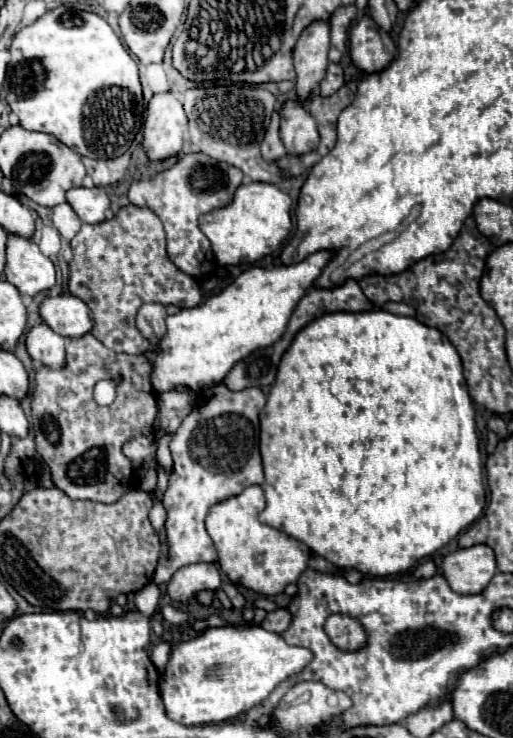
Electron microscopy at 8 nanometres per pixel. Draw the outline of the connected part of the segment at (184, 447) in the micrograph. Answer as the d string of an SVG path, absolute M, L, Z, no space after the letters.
M219 383L217 387L211 387L209 391L197 395L197 403L193 411L183 419L181 427L177 429L169 445L175 461L173 473L169 475L169 487L163 495L163 505L167 511L165 531L169 539L169 559L159 559L152 579L156 585L166 584L179 567L201 563L201 561L213 563L217 559L217 553L203 525L209 507L221 499L241 493L249 485L263 485L263 467L259 455L259 411L263 407L265 407L265 395L261 393L261 389L255 387L249 391L233 393L223 383Z

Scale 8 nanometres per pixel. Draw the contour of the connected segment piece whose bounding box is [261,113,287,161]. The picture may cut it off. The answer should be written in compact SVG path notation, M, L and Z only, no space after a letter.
M275 113L271 117L271 125L267 127L267 133L265 133L265 139L261 143L261 155L265 161L273 161L273 159L279 159L281 155L285 155L285 147L283 147L283 141L279 137L279 115Z

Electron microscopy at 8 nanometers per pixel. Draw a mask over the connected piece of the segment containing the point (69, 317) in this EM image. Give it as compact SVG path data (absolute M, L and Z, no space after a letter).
M73 293L45 297L41 303L41 319L63 337L77 337L91 331L91 309Z

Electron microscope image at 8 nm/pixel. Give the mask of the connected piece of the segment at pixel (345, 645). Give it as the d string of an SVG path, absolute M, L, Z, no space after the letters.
M335 613L325 623L325 633L333 641L333 645L341 651L359 651L367 645L367 631L361 621L349 615Z

